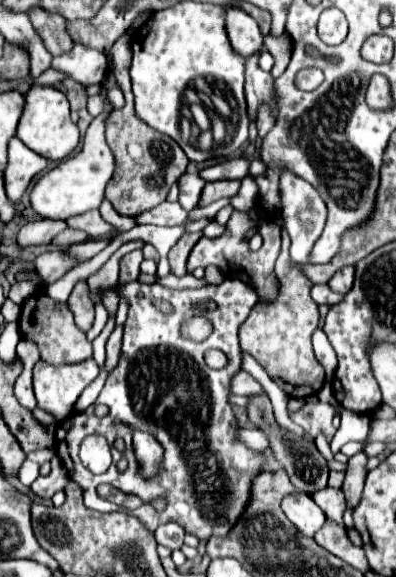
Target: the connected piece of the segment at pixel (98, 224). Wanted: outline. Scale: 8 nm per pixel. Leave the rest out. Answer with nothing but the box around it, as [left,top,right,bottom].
[65,209,115,237]

